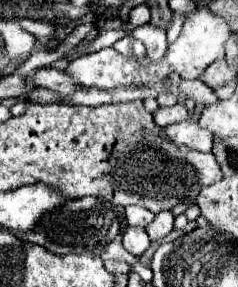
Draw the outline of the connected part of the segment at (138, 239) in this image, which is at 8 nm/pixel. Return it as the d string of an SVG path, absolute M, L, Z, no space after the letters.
M128 228L126 234L124 234L124 248L134 254L134 256L140 256L146 252L146 248L150 246L150 238L146 234L144 228Z

